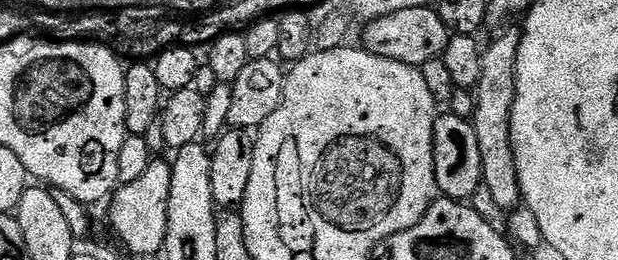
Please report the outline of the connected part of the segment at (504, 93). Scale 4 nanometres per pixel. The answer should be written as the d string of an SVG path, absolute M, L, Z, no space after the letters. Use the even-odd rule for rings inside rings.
M505 28L482 53L482 75L476 84L474 96L476 109L470 118L474 135L478 135L478 151L482 155L482 184L490 187L490 196L497 207L511 211L521 204L518 187L518 169L514 167L514 151L510 143L510 111L516 98L516 72L521 30Z

